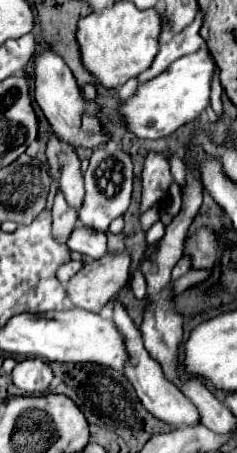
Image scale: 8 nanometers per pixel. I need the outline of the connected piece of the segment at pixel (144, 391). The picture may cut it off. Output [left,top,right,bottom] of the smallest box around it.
[114,303,198,425]

